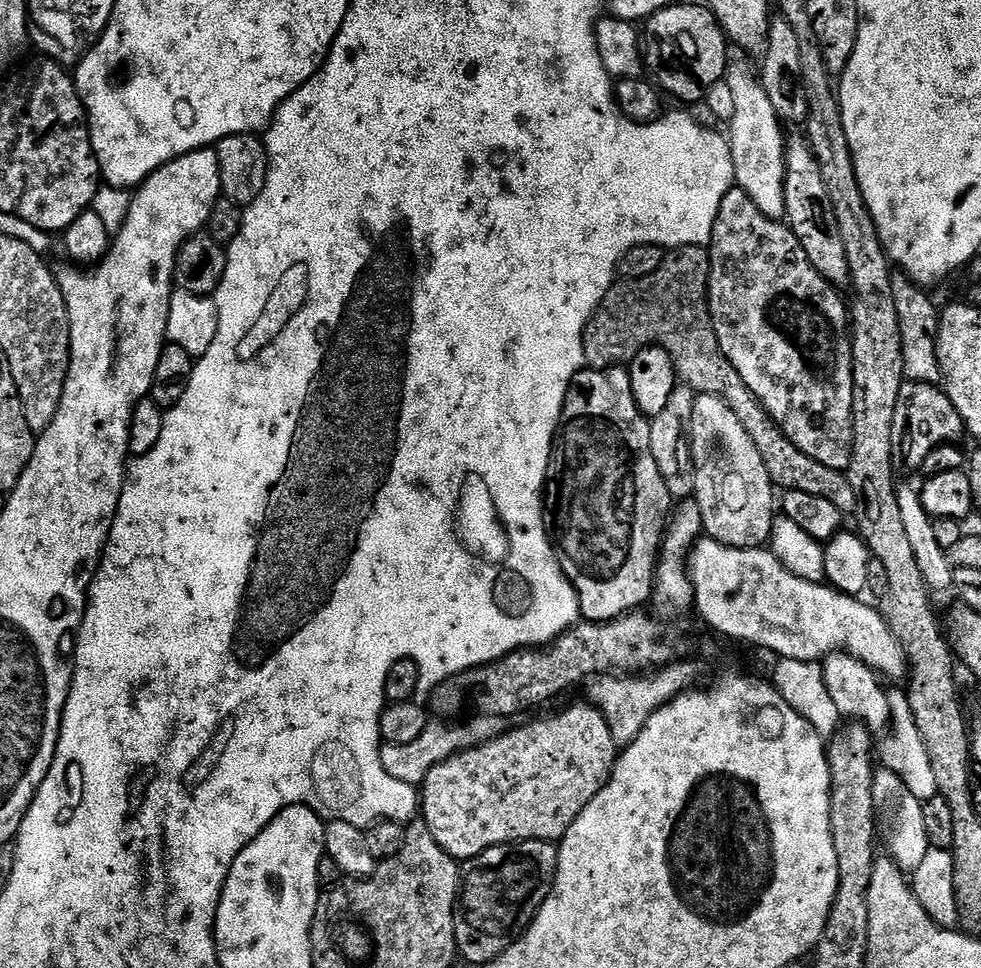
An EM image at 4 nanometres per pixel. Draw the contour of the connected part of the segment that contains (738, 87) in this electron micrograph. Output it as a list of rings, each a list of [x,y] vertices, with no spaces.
[[[733,59],[729,63],[726,81],[734,100],[734,116],[730,121],[732,129],[726,132],[726,139],[732,151],[734,174],[736,175],[735,187],[743,188],[747,196],[754,202],[754,206],[758,206],[758,210],[762,210],[762,214],[773,218],[783,217],[786,165],[784,165],[784,136],[780,133],[781,117],[774,110],[759,75],[753,69],[751,72],[742,61]]]

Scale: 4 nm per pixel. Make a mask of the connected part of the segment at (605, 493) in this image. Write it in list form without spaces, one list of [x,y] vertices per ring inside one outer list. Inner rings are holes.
[[[617,366],[615,368],[590,368],[585,367],[572,380],[572,385],[568,387],[568,396],[564,399],[564,415],[562,423],[558,429],[556,443],[554,445],[554,463],[550,468],[550,475],[546,485],[546,523],[548,525],[548,534],[552,537],[552,547],[556,549],[557,556],[560,557],[560,565],[564,568],[572,568],[572,574],[569,580],[574,576],[592,576],[592,580],[600,580],[600,576],[608,576],[608,572],[616,572],[620,568],[620,560],[624,560],[624,548],[628,548],[628,508],[632,508],[632,488],[628,488],[628,444],[632,444],[632,436],[636,436],[636,428],[640,428],[640,420],[645,417],[640,407],[636,404],[636,399],[632,393],[632,383],[628,377],[628,368]]]

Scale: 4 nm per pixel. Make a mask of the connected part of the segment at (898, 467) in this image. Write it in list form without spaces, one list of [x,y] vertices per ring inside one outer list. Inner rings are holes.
[[[906,382],[898,394],[892,423],[892,467],[897,473],[916,472],[931,451],[940,445],[951,445],[965,435],[964,419],[950,402],[943,387],[934,384]]]

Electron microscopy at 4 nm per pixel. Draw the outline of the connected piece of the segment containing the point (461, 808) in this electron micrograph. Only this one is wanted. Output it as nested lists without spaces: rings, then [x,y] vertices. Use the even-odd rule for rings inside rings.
[[[587,702],[572,704],[569,708],[554,713],[553,716],[532,720],[529,724],[522,725],[521,728],[509,727],[508,731],[501,736],[495,736],[493,740],[488,740],[485,744],[477,744],[475,748],[466,748],[463,752],[456,752],[446,762],[434,766],[422,785],[423,823],[427,824],[430,834],[438,842],[438,846],[442,846],[442,850],[446,850],[460,862],[473,860],[475,856],[481,856],[486,849],[499,844],[515,844],[518,840],[559,841],[560,837],[566,834],[566,830],[570,830],[574,818],[578,818],[578,814],[582,814],[584,807],[592,801],[594,794],[598,794],[598,790],[612,775],[612,768],[616,765],[617,755],[618,746],[614,742],[612,731],[604,715],[594,705]]]

